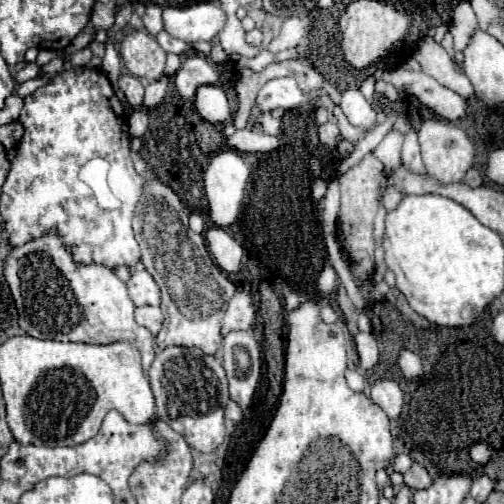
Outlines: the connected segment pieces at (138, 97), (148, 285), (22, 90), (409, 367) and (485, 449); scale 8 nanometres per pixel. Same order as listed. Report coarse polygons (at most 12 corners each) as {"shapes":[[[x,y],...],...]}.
{"shapes":[[[123,74],[119,88],[131,106],[143,102],[143,82]],[[147,270],[127,280],[135,306],[159,306],[159,288]],[[48,76],[22,83],[17,95],[25,98],[51,81]],[[401,350],[399,368],[405,378],[423,376],[421,358]],[[485,442],[471,448],[471,460],[485,464],[491,458],[491,448]]]}

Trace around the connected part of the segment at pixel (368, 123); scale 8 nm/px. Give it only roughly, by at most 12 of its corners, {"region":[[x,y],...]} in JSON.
{"region":[[345,90],[339,106],[349,122],[375,128],[375,109],[359,90]]}

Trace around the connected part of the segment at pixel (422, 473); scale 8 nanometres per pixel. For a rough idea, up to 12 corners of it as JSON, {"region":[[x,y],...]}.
{"region":[[421,464],[405,472],[405,484],[413,490],[427,488],[431,476]]}

